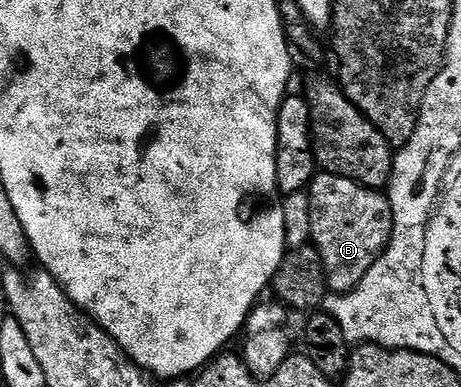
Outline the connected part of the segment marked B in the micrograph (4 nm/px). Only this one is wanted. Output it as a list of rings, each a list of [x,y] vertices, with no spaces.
[[[315,174],[308,188],[310,199],[310,239],[317,249],[326,274],[326,286],[334,293],[347,293],[368,273],[390,241],[393,218],[389,201],[381,190],[361,187],[344,177]]]

